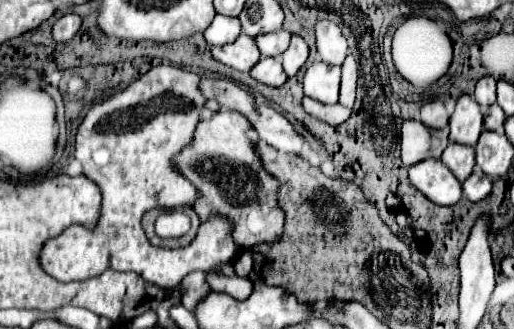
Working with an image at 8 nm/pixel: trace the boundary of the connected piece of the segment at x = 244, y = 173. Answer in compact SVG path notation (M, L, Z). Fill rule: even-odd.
M217 110L213 112L211 118L201 120L197 124L193 134L193 144L189 144L189 148L183 148L181 154L177 154L177 160L173 160L173 166L197 188L197 192L201 192L201 200L193 204L197 216L201 220L209 220L209 216L215 214L229 218L229 222L233 222L233 240L237 240L237 244L243 248L251 248L259 242L279 240L285 222L283 210L277 204L277 188L279 188L277 180L263 170L253 140L255 140L253 128L245 116L233 110Z

